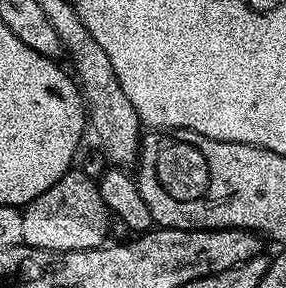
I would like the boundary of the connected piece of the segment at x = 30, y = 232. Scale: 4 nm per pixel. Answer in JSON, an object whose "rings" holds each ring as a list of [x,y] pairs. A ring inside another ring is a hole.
{"rings":[[[70,169],[62,175],[59,183],[51,183],[43,195],[21,209],[24,244],[51,251],[99,249],[106,244],[111,214],[103,203],[103,195],[99,195],[97,181],[80,173],[79,169]]]}

